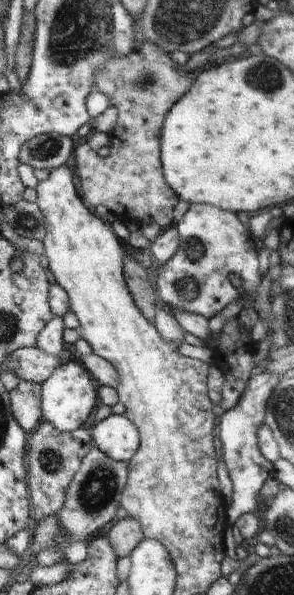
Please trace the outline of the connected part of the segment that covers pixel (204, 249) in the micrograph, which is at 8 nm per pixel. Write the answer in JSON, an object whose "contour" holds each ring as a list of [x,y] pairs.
{"contour":[[[190,204],[176,226],[180,235],[179,249],[158,267],[159,305],[170,312],[185,311],[209,320],[223,311],[227,303],[237,299],[241,291],[247,291],[247,299],[241,300],[244,307],[251,307],[256,293],[251,287],[259,281],[259,259],[237,214],[211,204]]]}

